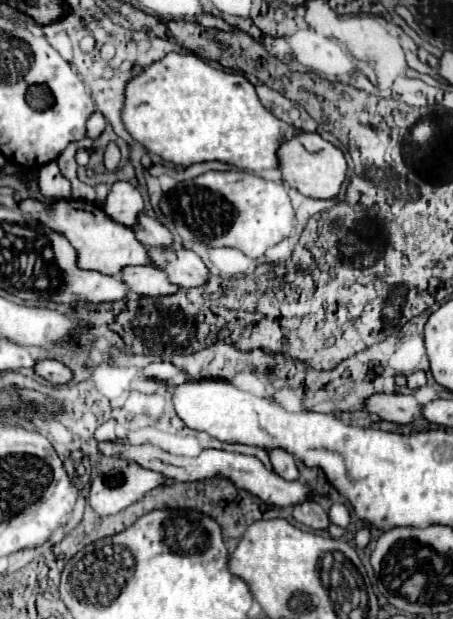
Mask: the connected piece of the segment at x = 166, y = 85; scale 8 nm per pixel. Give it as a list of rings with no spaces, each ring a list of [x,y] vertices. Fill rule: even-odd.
[[[170,52],[124,86],[122,122],[148,152],[178,166],[218,160],[238,170],[276,168],[276,148],[296,134],[292,124],[268,112],[242,76],[216,70],[194,54]]]

